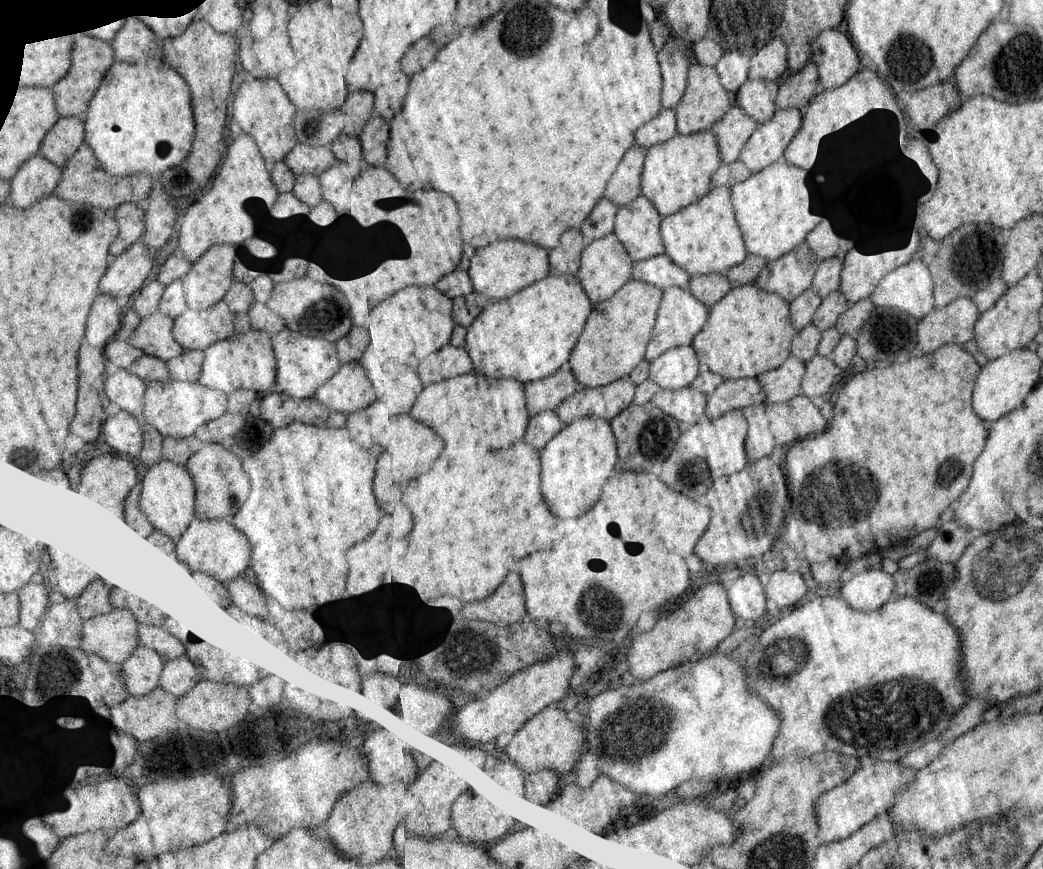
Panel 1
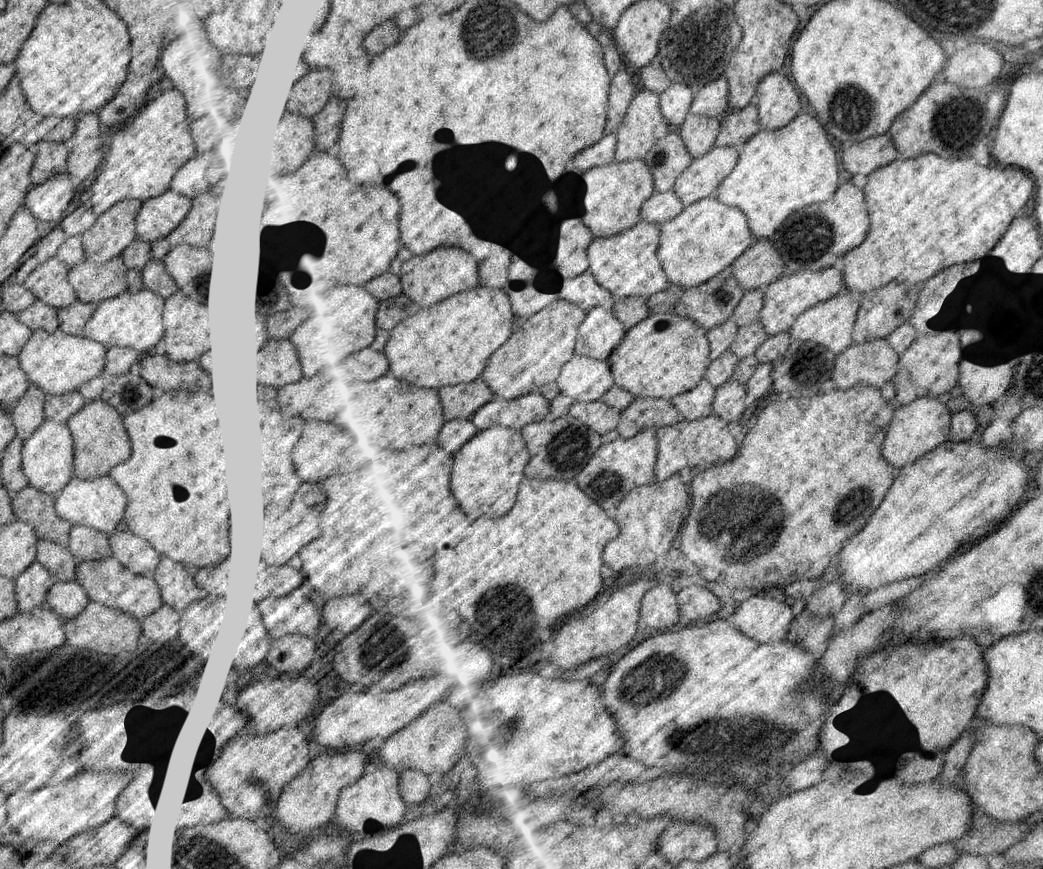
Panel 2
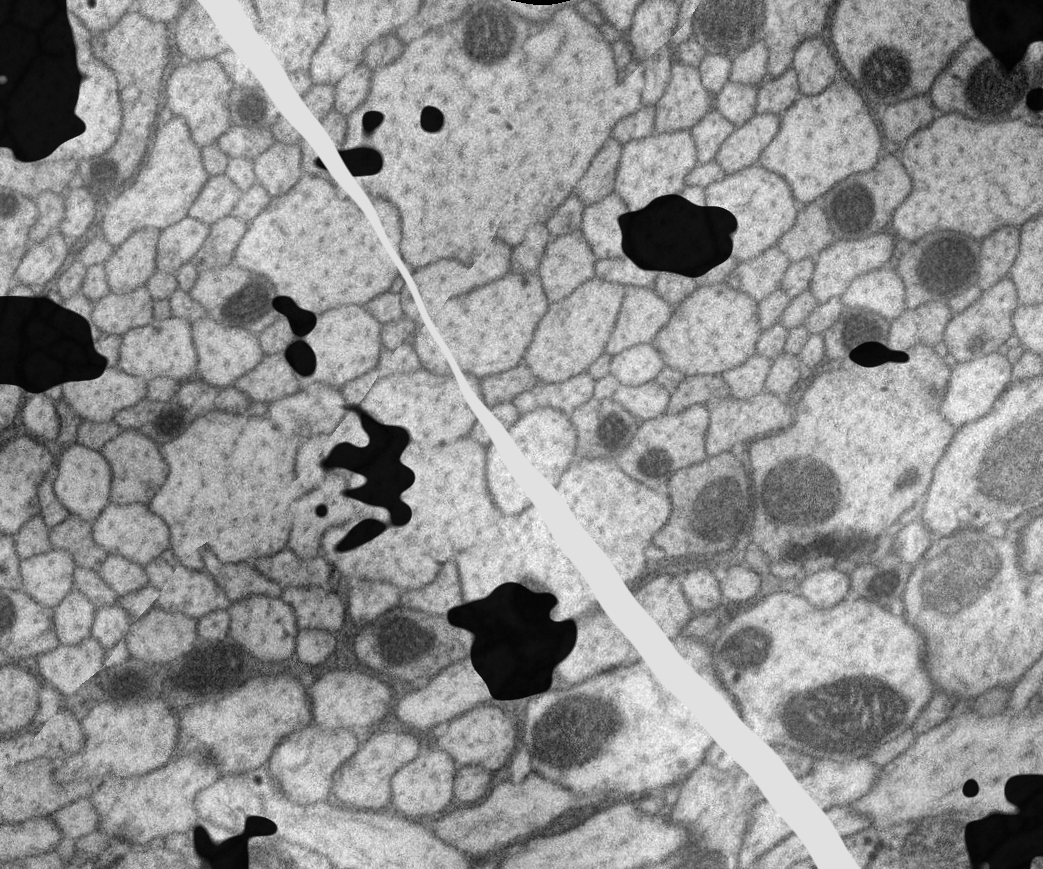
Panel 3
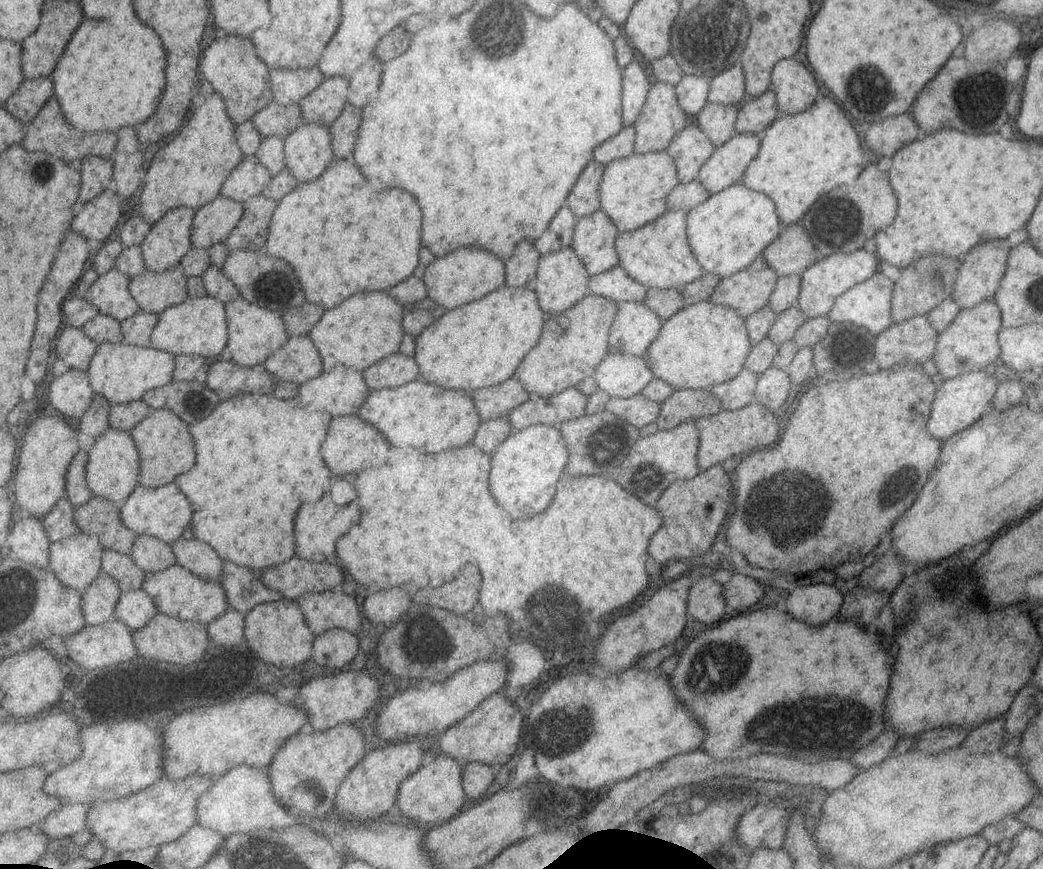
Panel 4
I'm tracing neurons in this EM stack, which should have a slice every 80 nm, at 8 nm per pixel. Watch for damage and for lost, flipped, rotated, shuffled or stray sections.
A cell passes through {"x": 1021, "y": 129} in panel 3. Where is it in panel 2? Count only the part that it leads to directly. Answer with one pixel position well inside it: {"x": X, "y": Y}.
{"x": 926, "y": 213}

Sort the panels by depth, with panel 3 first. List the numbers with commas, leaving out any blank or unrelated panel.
3, 1, 4, 2

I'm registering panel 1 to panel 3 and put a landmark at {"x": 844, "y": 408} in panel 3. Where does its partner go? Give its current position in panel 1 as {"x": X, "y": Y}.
{"x": 878, "y": 406}

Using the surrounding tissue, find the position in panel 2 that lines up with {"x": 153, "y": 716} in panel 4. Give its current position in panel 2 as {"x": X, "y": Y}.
{"x": 82, "y": 704}

